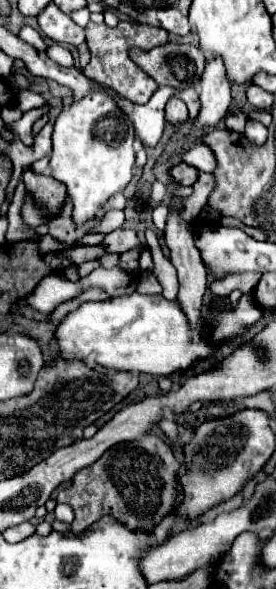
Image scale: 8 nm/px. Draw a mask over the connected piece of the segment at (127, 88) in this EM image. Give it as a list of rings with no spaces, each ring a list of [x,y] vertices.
[[[119,21],[117,27],[107,27],[105,23],[95,25],[89,23],[85,27],[85,43],[91,51],[91,61],[85,67],[85,75],[109,89],[113,89],[115,93],[119,93],[125,99],[131,99],[133,103],[147,103],[149,97],[157,91],[157,83],[145,73],[141,71],[127,55],[129,47],[139,47],[143,51],[159,47],[163,43],[167,43],[167,31],[159,29],[159,27],[151,27],[151,25],[139,25],[139,23],[129,23],[129,21]]]

